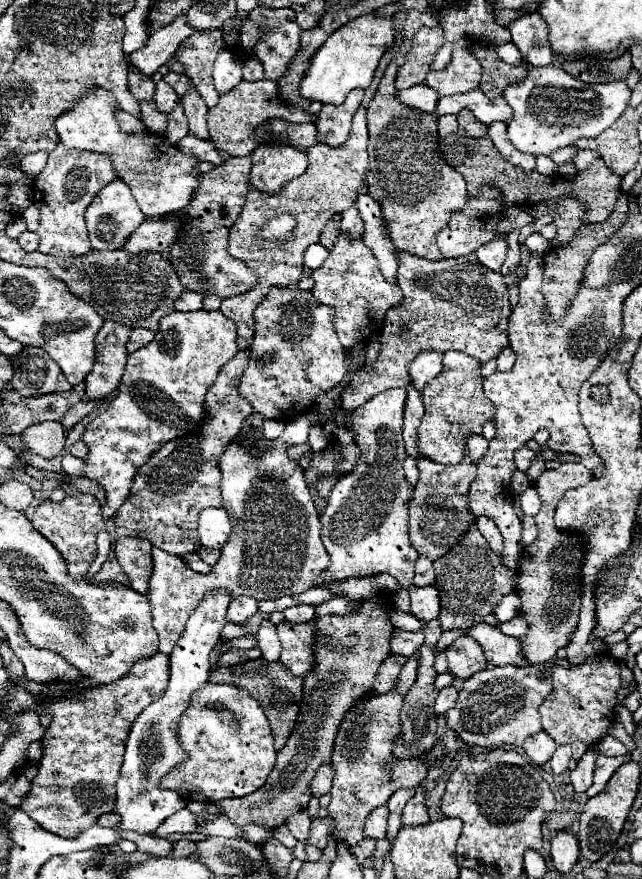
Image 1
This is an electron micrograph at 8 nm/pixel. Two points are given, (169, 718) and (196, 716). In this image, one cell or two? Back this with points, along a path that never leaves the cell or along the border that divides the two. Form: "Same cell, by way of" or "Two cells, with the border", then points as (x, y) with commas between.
Two cells, with the border (186, 757), (186, 753), (182, 746), (180, 746), (178, 738), (179, 721), (190, 705), (191, 695), (208, 682)

